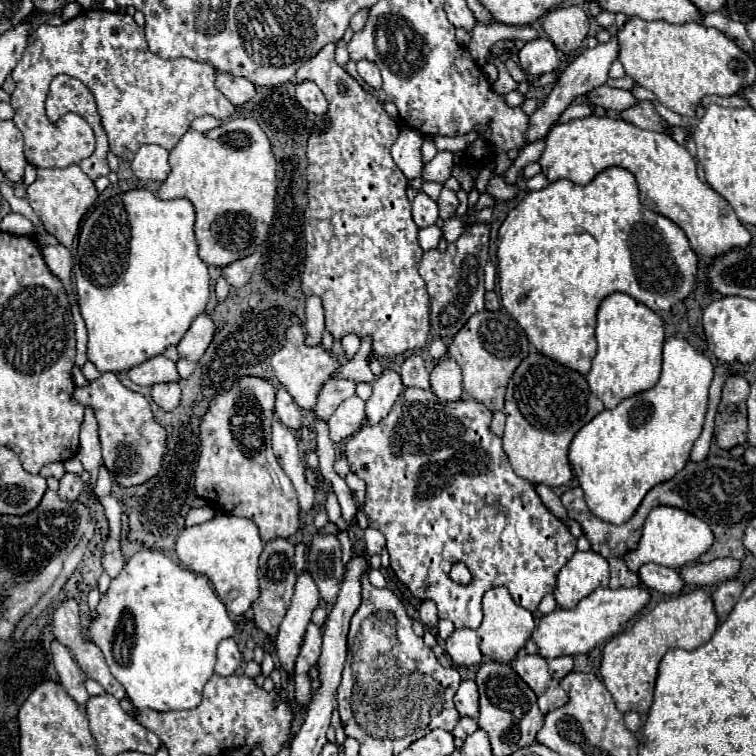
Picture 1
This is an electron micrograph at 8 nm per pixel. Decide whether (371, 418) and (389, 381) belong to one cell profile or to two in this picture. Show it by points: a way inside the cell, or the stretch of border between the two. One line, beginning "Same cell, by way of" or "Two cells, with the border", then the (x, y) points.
Same cell, by way of (376, 399)

